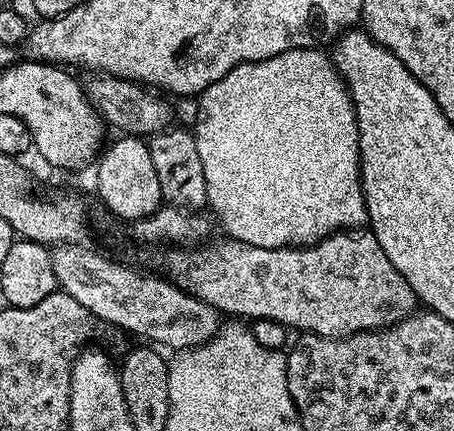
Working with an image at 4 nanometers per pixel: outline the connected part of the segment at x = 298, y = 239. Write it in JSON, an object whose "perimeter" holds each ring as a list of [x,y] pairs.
{"perimeter":[[[322,49],[286,50],[269,60],[243,62],[233,68],[217,84],[198,95],[199,111],[195,114],[193,133],[197,140],[197,153],[201,155],[201,168],[205,168],[205,188],[207,189],[207,206],[215,209],[230,237],[241,240],[245,244],[257,244],[261,248],[277,248],[278,246],[302,246],[312,242],[320,242],[323,238],[337,233],[339,230],[359,228],[367,222],[367,205],[361,184],[359,171],[359,129],[355,119],[355,106],[351,103],[351,94],[343,77],[335,68],[334,61],[322,54]]]}

